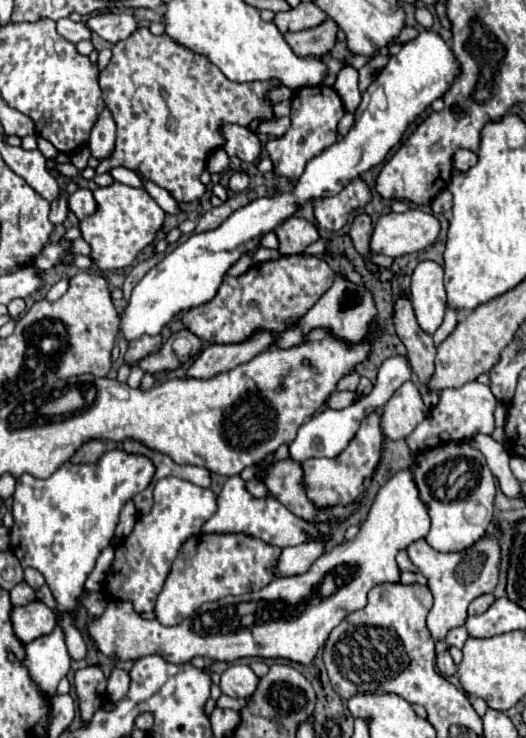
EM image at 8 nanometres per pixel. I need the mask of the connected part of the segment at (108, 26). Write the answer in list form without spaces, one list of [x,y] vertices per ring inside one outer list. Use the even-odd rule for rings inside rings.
[[[103,13],[103,15],[95,15],[87,21],[87,27],[91,31],[95,31],[97,35],[101,35],[105,41],[109,43],[119,43],[127,37],[131,37],[137,29],[139,23],[135,21],[133,15],[125,15],[125,13]]]

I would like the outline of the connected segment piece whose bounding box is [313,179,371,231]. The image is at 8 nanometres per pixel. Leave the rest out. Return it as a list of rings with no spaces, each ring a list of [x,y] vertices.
[[[355,179],[339,195],[315,201],[315,219],[319,227],[327,231],[339,231],[347,223],[351,211],[363,207],[367,201],[371,201],[369,187],[361,179]]]

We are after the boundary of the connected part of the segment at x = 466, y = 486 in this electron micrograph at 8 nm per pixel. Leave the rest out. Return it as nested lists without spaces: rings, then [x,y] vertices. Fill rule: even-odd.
[[[451,443],[429,449],[427,453],[417,455],[415,481],[419,495],[429,509],[431,531],[425,541],[441,551],[455,553],[465,551],[485,537],[487,527],[493,519],[493,501],[495,501],[495,477],[487,467],[487,461],[481,451],[469,443]],[[457,467],[469,467],[465,473],[457,475]]]

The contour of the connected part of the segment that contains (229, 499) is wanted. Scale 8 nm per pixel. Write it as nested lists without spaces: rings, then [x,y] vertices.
[[[229,477],[225,481],[221,493],[217,495],[217,513],[201,527],[201,531],[203,533],[245,533],[263,539],[269,545],[277,545],[281,549],[307,543],[309,539],[327,541],[327,537],[321,535],[313,523],[287,511],[275,497],[263,497],[263,499],[253,497],[247,491],[245,481],[241,477]]]

